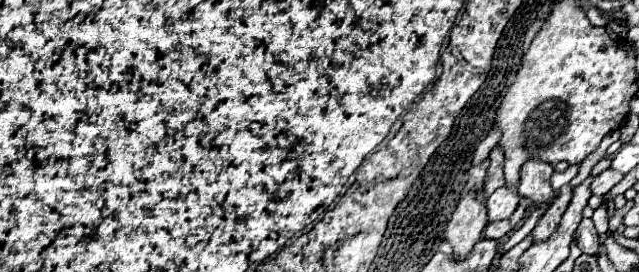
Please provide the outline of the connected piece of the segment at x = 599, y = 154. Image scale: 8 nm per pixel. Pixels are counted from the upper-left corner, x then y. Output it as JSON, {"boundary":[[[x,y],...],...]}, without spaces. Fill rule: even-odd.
{"boundary":[[[614,130],[614,132],[610,132],[608,136],[604,136],[604,140],[600,142],[600,146],[598,146],[598,150],[594,150],[582,164],[580,164],[580,170],[578,170],[578,174],[572,178],[572,188],[576,188],[580,182],[584,182],[588,176],[590,176],[590,172],[592,172],[592,168],[606,156],[606,150],[608,150],[608,146],[612,144],[612,142],[616,142],[618,140],[618,130]]]}

